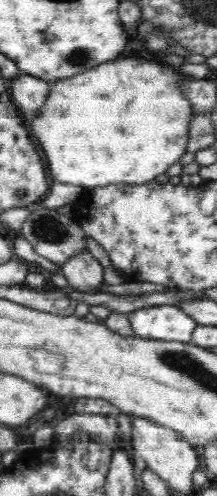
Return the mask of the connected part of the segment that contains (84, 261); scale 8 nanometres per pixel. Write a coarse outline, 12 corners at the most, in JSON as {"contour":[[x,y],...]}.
{"contour":[[88,250],[69,256],[61,271],[68,288],[99,293],[104,268]]}

